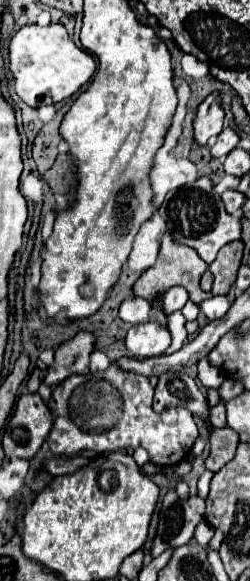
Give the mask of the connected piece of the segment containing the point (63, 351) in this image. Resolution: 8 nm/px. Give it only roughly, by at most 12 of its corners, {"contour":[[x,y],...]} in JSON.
{"contour":[[78,332],[62,342],[44,384],[88,372],[94,336]]}

